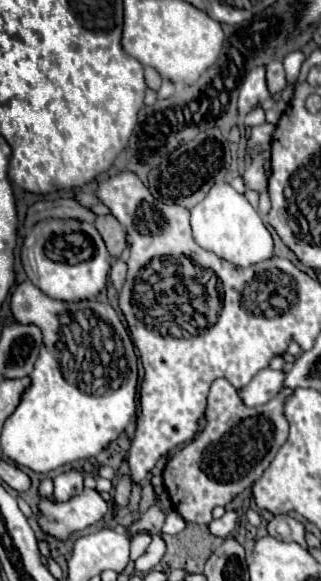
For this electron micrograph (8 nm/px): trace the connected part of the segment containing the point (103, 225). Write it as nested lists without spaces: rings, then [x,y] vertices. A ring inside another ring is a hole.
[[[107,214],[107,216],[97,216],[95,218],[95,228],[99,230],[99,234],[103,236],[105,244],[107,244],[107,250],[113,258],[119,258],[121,252],[125,250],[127,246],[127,240],[125,240],[125,228],[117,222],[115,216]]]

